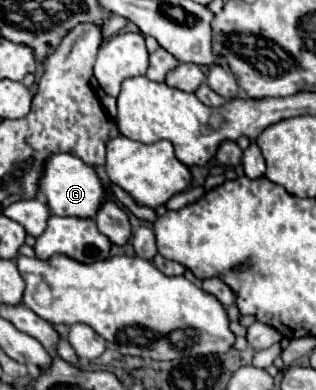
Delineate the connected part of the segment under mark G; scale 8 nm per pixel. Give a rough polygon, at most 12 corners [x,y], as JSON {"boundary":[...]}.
{"boundary":[[68,153],[44,161],[50,213],[94,217],[106,199],[94,169]]}

